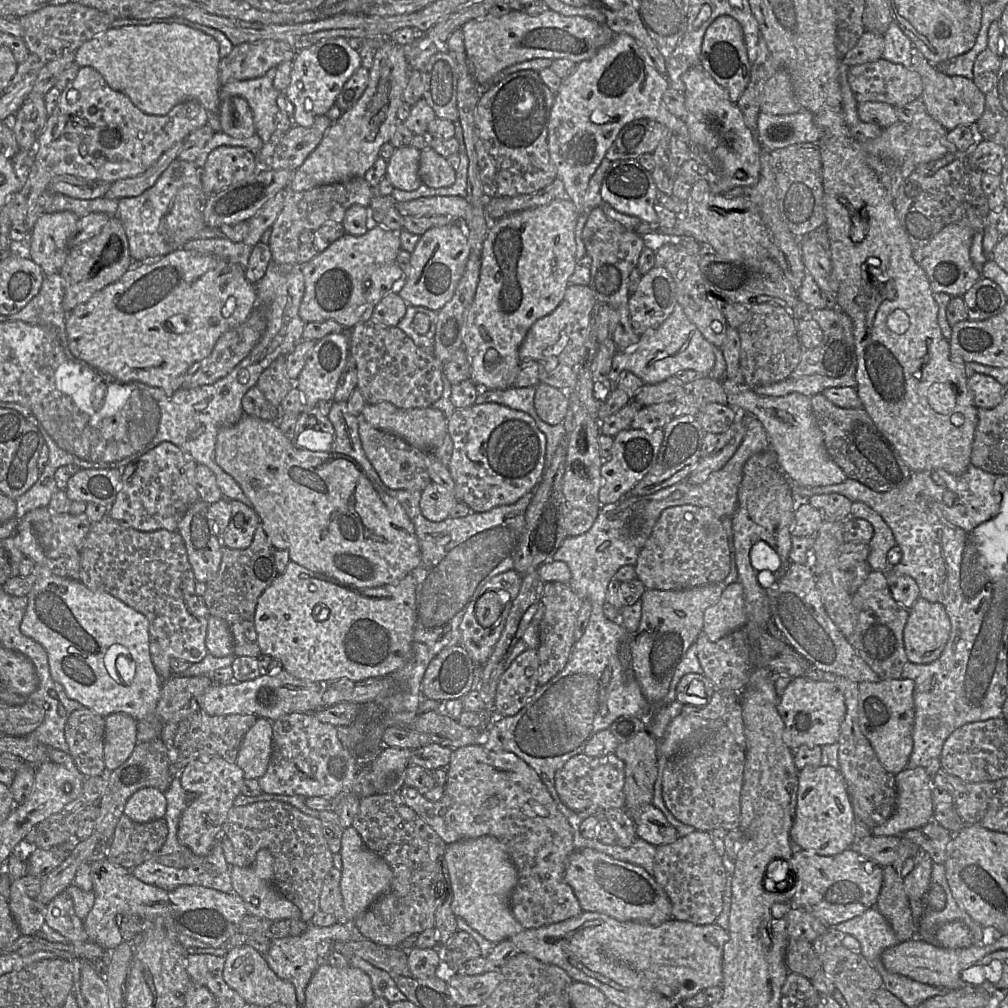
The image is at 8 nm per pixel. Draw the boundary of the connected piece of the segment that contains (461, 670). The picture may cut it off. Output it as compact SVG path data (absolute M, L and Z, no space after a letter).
M461 646L443 649L425 671L421 682L422 695L436 701L462 699L475 688L474 665Z

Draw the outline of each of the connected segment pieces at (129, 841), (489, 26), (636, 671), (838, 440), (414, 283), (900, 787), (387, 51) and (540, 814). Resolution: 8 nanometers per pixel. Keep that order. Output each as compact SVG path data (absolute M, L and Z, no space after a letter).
M123 814L115 828L106 860L115 866L132 869L157 853L168 834L164 818L138 823Z
M550 9L539 15L511 10L501 17L472 19L462 26L461 31L470 74L481 88L489 87L503 69L523 61L568 59L579 64L590 60L615 36L606 23L581 16L564 16Z
M721 582L683 590L645 589L643 592L639 626L634 633L630 633L630 665L633 676L651 705L660 702L668 692L677 664L703 629L705 610L718 602L723 590L724 584Z
M822 393L811 397L811 405L817 424L823 433L826 449L847 478L856 480L876 492L888 492L907 483L912 471L863 407L838 407Z
M458 223L433 227L427 230L411 253L411 273L398 292L411 306L423 306L438 312L449 302L464 273L471 248L465 229Z
M907 767L895 775L896 809L884 824L873 829L875 836L900 836L910 829L925 826L934 818L933 782L925 767Z
M391 39L376 49L364 93L351 109L343 112L340 118L332 123L320 144L294 171L289 187L294 191L306 191L321 185L364 177L379 157L380 147L390 142L399 123L397 110L404 102L402 94L409 74L410 68L401 45Z
M481 743L458 748L453 750L447 766L447 781L440 801L431 802L417 789L407 785L404 785L398 793L405 804L412 808L446 844L462 839L493 836L506 847L518 873L518 882L510 896L510 910L525 929L559 923L581 914L582 908L564 877L566 860L574 851L573 829L557 810L537 773L514 753L489 751Z

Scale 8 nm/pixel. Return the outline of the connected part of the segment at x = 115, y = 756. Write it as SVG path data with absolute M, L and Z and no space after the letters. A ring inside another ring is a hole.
M126 713L105 718L104 762L107 771L123 764L137 745L137 721Z

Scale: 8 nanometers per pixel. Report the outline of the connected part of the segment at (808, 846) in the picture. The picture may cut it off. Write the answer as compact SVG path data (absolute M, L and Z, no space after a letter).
M805 766L797 771L796 810L790 839L801 849L821 856L841 853L854 842L855 813L845 780L839 769L831 766Z

